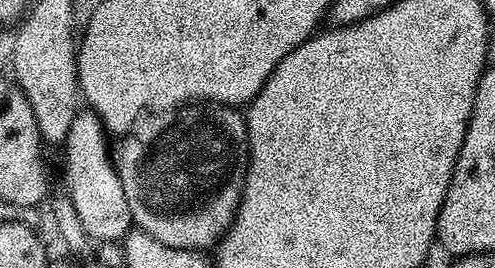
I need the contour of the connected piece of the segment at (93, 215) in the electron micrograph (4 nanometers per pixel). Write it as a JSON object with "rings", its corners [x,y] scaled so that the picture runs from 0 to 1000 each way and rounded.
{"rings":[[[186,407],[158,410],[152,451],[143,459],[143,496],[131,515],[131,679],[129,694],[152,784],[160,795],[182,896],[206,892],[212,907],[251,896],[271,843],[257,735],[248,720],[244,664],[236,657],[230,582],[220,582],[222,507],[204,444]]]}

